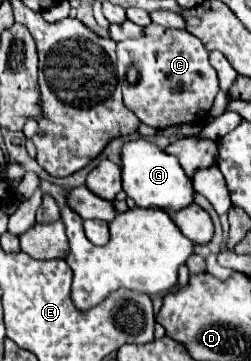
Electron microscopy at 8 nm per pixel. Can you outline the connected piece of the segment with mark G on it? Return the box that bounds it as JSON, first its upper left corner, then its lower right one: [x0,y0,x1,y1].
[122,140,194,216]

